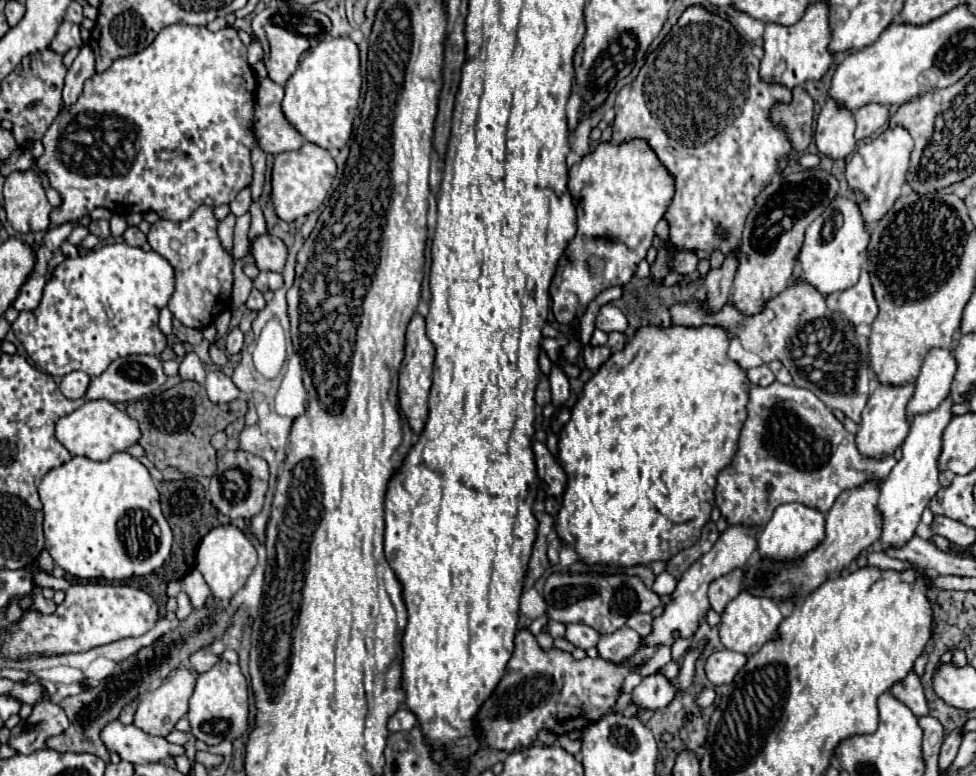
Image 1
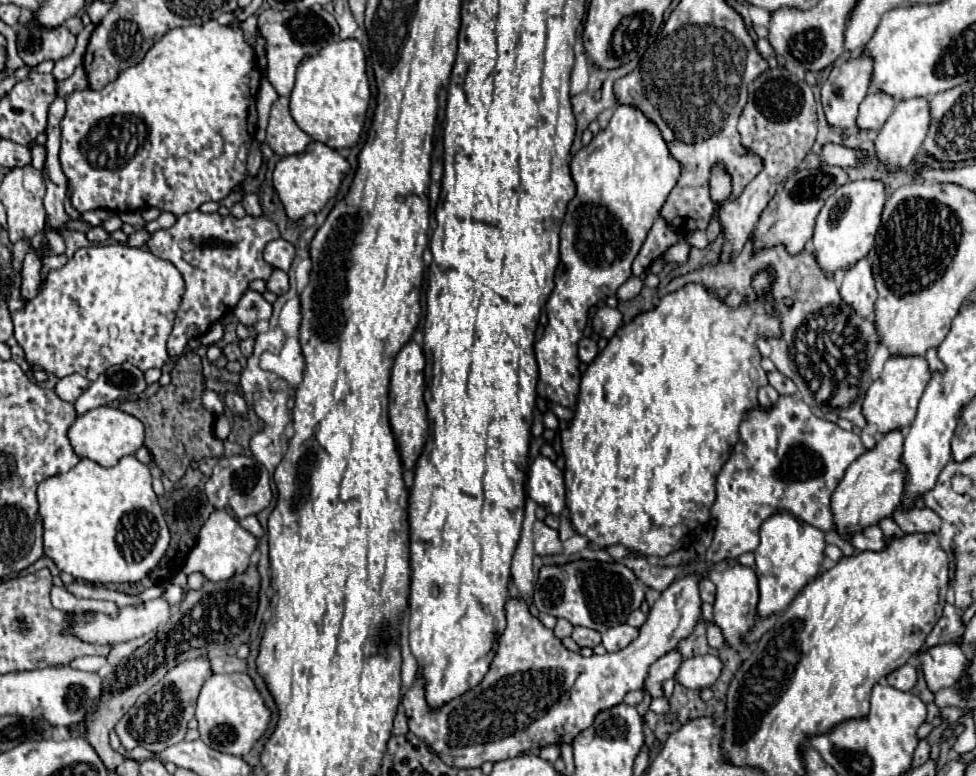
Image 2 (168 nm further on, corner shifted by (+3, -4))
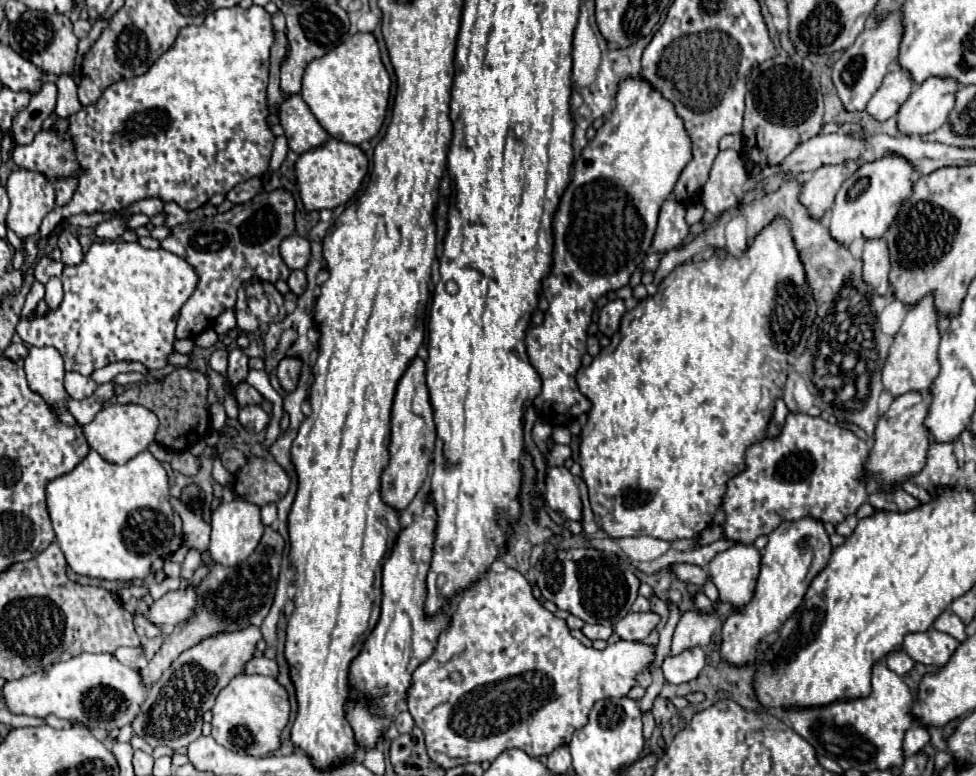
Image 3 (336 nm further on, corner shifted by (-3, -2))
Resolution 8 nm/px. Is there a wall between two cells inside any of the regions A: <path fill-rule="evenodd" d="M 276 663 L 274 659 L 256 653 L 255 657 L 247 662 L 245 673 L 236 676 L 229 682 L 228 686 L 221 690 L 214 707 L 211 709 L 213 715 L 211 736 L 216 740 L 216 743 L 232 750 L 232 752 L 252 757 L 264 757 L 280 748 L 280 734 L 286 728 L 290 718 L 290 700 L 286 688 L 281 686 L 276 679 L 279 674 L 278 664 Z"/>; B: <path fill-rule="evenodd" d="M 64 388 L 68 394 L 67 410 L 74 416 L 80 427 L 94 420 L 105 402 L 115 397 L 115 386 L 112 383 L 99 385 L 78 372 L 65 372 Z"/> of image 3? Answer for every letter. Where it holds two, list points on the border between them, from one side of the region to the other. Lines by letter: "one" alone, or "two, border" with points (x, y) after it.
A: two, border (245, 673), (262, 673), (275, 678)
B: two, border (99, 385), (90, 395), (83, 399), (68, 397)

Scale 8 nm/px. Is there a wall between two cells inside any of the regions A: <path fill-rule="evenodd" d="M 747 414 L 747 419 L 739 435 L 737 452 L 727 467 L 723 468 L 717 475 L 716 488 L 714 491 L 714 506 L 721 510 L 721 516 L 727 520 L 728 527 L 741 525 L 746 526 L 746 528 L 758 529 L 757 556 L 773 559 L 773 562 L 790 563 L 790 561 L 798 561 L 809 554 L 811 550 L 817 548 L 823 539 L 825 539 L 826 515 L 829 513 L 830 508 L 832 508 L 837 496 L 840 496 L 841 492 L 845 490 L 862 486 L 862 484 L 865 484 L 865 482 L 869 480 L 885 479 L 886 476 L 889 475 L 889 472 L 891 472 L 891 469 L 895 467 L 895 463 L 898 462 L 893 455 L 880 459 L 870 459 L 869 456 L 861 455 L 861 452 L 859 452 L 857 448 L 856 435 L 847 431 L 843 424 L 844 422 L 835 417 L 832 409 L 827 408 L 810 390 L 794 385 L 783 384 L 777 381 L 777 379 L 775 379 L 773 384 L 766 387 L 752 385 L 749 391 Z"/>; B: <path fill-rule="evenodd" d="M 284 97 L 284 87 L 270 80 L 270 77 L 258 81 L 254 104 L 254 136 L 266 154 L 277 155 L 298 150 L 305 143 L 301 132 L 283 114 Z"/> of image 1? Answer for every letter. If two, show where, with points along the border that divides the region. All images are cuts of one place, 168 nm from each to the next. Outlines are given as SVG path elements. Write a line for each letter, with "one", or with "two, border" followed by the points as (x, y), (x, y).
A: two, border (825, 515), (816, 508), (796, 501), (781, 503), (772, 512), (770, 518), (759, 531)
B: one

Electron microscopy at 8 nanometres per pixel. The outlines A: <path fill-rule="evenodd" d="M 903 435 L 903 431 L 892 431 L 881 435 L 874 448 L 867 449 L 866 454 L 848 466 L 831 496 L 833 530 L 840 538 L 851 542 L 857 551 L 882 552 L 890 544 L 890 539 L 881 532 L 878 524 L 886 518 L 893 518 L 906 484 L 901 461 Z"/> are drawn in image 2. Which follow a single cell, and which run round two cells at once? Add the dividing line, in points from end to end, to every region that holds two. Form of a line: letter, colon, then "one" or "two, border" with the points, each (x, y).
A: two, border (877, 525), (866, 527), (857, 533), (851, 541)

